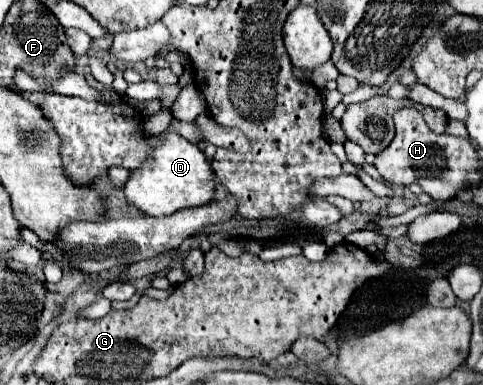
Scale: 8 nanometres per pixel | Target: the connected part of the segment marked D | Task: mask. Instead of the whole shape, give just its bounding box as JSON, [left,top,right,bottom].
[125,129,215,215]

